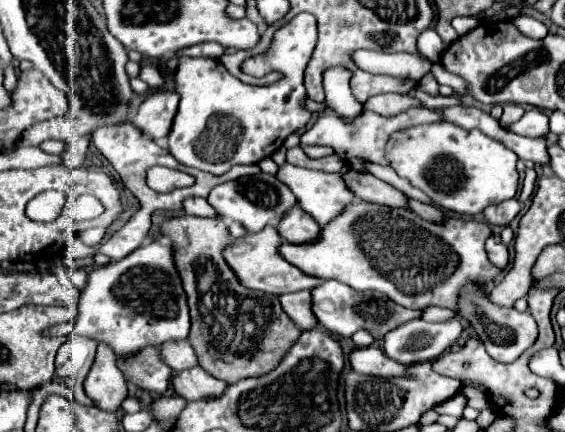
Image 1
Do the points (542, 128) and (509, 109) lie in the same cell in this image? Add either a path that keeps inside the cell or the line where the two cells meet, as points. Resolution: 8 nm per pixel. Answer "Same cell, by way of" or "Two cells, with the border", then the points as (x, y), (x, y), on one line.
Two cells, with the border (507, 129), (507, 127), (510, 124), (513, 124), (514, 122), (517, 122), (518, 120), (520, 120), (520, 118), (522, 118), (526, 107)

